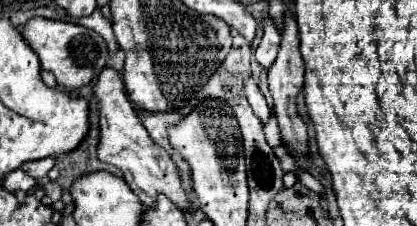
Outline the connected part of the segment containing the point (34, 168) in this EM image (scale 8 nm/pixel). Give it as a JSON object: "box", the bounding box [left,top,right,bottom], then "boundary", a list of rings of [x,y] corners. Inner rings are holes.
{"box":[21,156,55,180],"boundary":[[[51,156],[41,158],[41,160],[33,160],[33,162],[25,162],[25,166],[21,166],[23,172],[27,172],[31,178],[41,180],[49,174],[49,170],[55,166],[55,160]]]}

